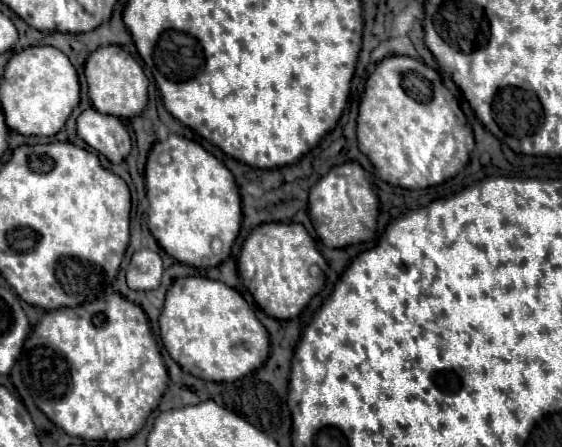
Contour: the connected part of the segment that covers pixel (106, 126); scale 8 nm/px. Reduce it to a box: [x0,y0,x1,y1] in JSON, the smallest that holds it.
[77,107,131,163]

